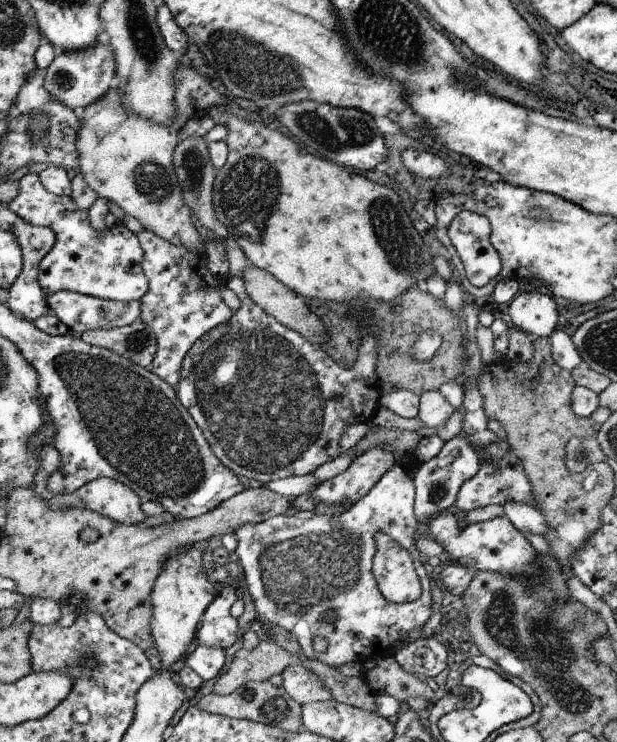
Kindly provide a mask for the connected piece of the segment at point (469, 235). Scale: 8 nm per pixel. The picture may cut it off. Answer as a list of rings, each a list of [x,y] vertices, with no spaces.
[[[460,211],[450,223],[447,233],[453,247],[459,254],[466,271],[466,277],[472,285],[476,288],[482,288],[498,276],[498,273],[502,270],[502,261],[494,245],[490,242],[491,223],[486,216],[472,211]]]

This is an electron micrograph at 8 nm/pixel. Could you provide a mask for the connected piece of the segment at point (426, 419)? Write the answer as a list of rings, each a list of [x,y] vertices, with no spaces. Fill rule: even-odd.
[[[439,390],[426,391],[420,395],[418,418],[428,428],[434,428],[434,430],[442,428],[452,416],[452,412],[454,408]]]

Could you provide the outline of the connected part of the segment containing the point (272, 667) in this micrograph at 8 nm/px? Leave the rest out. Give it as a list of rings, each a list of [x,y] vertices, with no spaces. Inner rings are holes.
[[[262,640],[254,650],[242,648],[235,653],[228,671],[213,685],[213,693],[229,695],[248,681],[270,680],[276,686],[283,686],[282,670],[306,659],[304,653],[290,654],[274,641]]]

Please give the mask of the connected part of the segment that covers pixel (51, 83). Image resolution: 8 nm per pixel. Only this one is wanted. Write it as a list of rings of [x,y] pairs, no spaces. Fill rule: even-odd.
[[[103,35],[98,44],[92,48],[86,48],[80,52],[68,52],[68,54],[58,52],[46,70],[44,88],[52,96],[52,100],[56,98],[60,104],[79,112],[88,104],[100,100],[108,92],[115,83],[116,74],[117,61],[114,60],[113,49],[110,47],[107,37]]]

